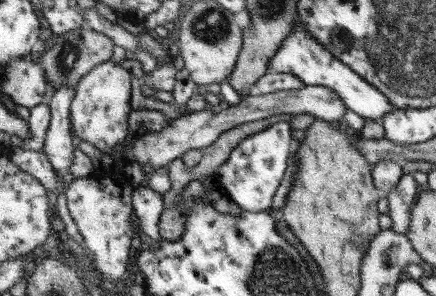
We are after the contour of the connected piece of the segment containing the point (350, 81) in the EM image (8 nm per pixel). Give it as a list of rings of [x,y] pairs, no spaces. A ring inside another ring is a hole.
[[[298,16],[296,29],[288,35],[287,40],[284,40],[279,52],[272,57],[271,64],[276,72],[289,72],[296,75],[304,85],[327,86],[336,90],[348,105],[348,110],[358,114],[364,122],[365,119],[382,121],[384,116],[392,112],[387,97],[377,87],[360,78],[360,75],[352,71],[347,63],[336,58],[336,55],[328,50],[322,41],[314,38],[312,32],[302,23],[300,16]]]

